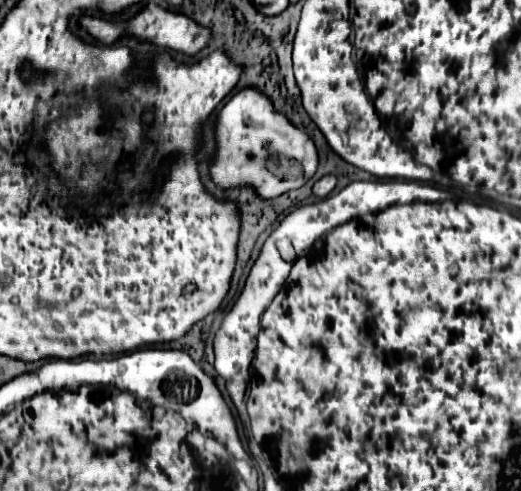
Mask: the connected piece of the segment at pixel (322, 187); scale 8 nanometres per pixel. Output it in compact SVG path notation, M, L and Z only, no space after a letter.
M324 176L314 184L314 194L318 198L326 198L334 190L334 186L336 186L336 176Z

